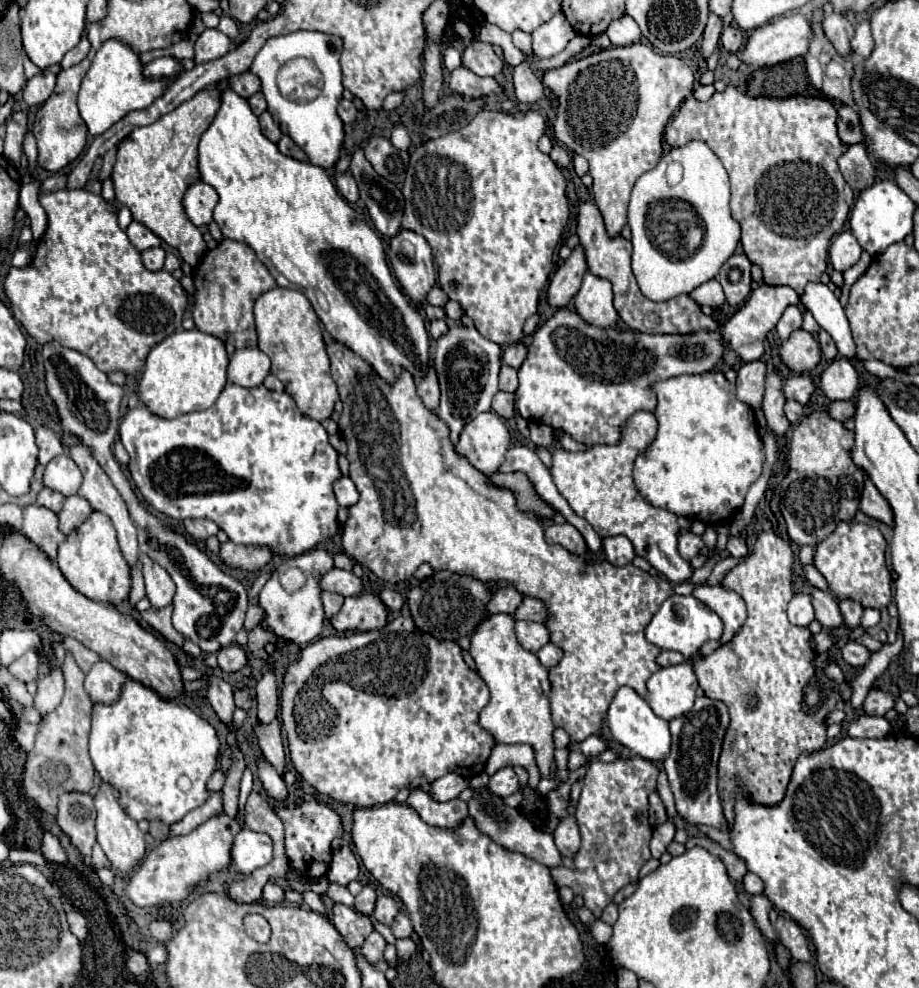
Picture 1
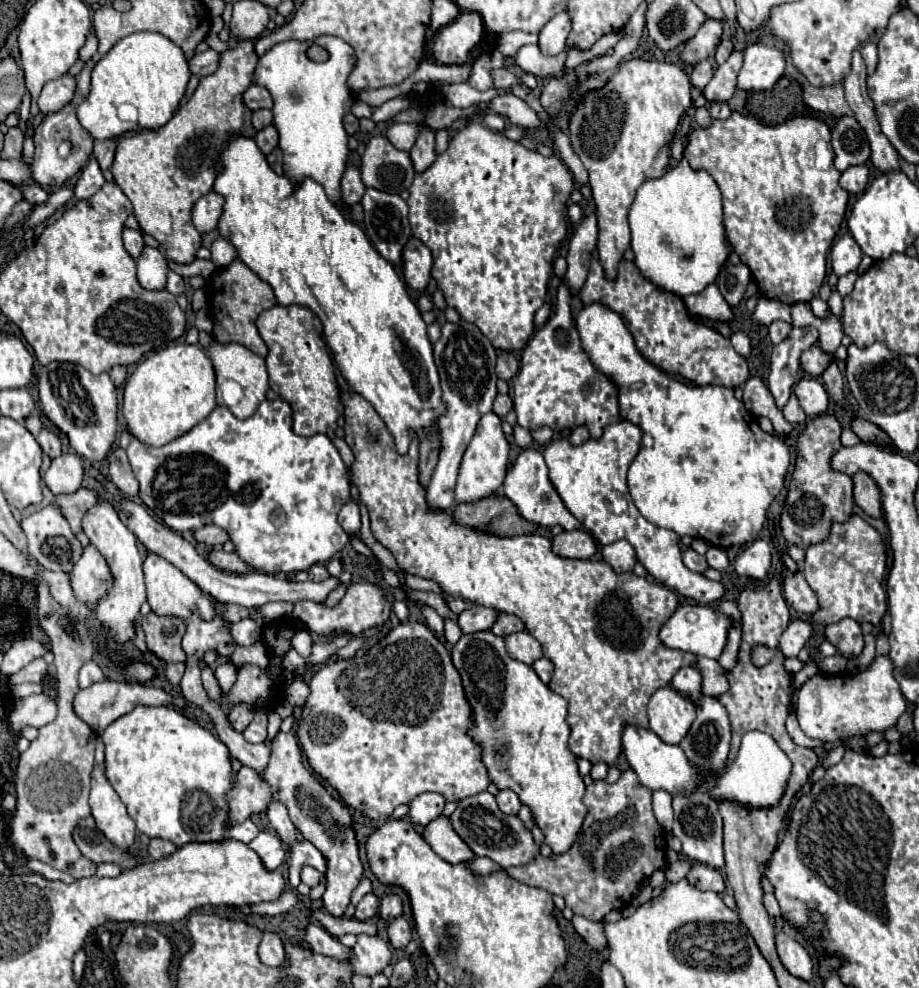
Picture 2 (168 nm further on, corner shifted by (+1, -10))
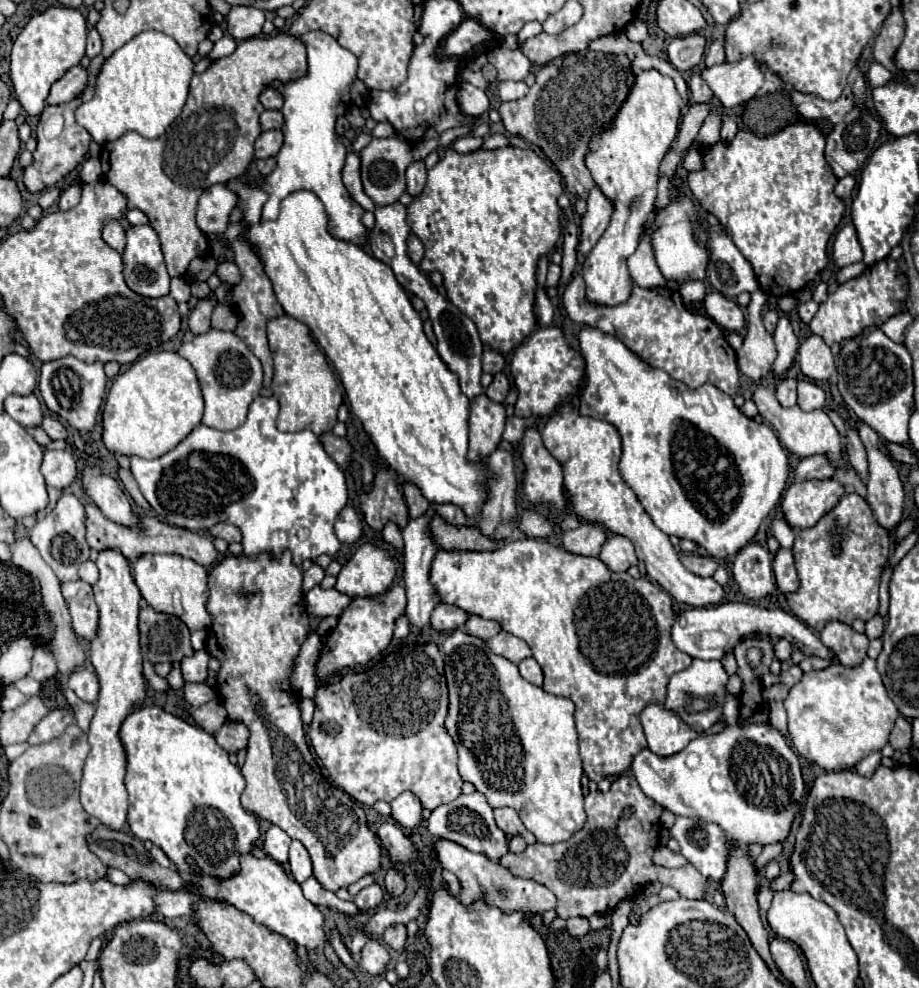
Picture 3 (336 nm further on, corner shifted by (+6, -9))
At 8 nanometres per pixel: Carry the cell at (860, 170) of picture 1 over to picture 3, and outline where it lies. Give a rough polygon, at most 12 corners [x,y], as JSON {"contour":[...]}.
{"contour":[[852,176],[838,180],[834,192],[848,200],[854,192],[856,180]]}

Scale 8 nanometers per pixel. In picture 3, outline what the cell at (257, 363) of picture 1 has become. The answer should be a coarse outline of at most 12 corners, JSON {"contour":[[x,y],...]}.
{"contour":[[234,332],[182,344],[206,406],[202,424],[234,430],[262,390],[262,364]]}

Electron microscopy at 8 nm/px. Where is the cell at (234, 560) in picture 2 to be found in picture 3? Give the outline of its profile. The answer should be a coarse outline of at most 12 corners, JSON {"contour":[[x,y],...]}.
{"contour":[[86,508],[86,542],[116,546],[128,560],[156,552],[180,554],[210,568],[212,540],[142,516],[142,530],[108,520]]}

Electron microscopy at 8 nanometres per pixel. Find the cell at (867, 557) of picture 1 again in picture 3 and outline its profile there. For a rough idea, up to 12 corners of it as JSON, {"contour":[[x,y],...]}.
{"contour":[[846,494],[792,548],[802,622],[870,620],[888,532]]}

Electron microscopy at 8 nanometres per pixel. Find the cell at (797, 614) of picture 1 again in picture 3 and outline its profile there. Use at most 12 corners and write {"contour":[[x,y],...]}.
{"contour":[[784,638],[774,644],[776,658],[788,660],[792,644]]}

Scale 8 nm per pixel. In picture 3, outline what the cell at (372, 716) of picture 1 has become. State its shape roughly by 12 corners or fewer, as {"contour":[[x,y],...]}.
{"contour":[[434,642],[318,686],[306,736],[360,804],[462,794]]}

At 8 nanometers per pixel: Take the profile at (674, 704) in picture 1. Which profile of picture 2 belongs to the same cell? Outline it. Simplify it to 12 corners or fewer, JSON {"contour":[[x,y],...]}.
{"contour":[[673,687],[647,705],[649,729],[679,745],[695,719],[695,705]]}

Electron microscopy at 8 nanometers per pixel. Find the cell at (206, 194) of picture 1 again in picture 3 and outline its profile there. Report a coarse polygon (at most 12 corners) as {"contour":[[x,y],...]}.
{"contour":[[226,184],[202,192],[196,224],[222,238],[236,194]]}

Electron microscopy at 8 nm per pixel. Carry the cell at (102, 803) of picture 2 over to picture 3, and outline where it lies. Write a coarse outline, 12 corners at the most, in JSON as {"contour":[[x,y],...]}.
{"contour":[[98,552],[90,660],[100,696],[80,784],[84,810],[126,824],[120,722],[144,702],[130,560]]}

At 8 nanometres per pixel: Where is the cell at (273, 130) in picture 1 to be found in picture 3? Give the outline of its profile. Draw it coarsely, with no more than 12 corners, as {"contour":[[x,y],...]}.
{"contour":[[266,130],[256,140],[256,158],[276,156],[280,130]]}

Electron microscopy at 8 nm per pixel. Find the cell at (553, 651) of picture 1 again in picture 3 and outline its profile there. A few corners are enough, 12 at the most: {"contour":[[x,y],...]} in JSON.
{"contour":[[534,658],[518,664],[528,682],[542,686],[542,668]]}

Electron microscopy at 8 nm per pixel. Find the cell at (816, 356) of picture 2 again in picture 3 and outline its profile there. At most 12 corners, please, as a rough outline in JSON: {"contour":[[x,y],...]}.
{"contour":[[820,336],[800,344],[798,364],[810,380],[828,380],[834,356]]}

